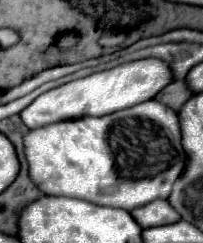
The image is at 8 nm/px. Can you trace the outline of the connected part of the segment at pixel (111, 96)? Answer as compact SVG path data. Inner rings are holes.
M144 58L144 60L124 62L110 70L94 72L86 78L66 82L58 88L52 88L40 94L28 108L20 112L20 118L30 130L34 130L38 126L46 126L58 120L72 120L72 118L82 118L82 116L106 116L110 112L124 110L124 108L130 108L134 104L154 98L170 82L174 82L174 72L170 64L166 64L164 60Z

